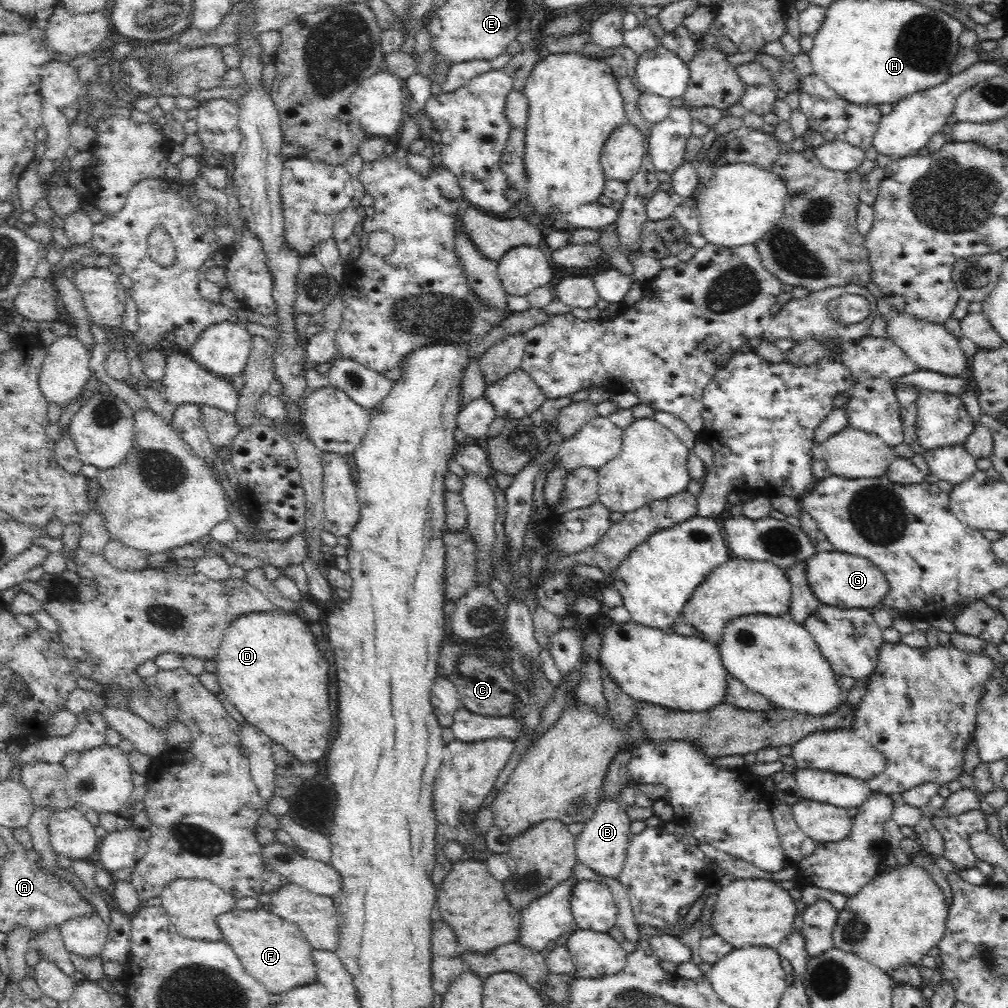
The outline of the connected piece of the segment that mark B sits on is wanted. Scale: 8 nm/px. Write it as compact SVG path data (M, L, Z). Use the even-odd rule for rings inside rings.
M617 798L614 801L600 800L592 818L584 823L584 830L575 838L577 860L592 869L604 882L609 878L619 878L628 848L631 821L622 808Z

